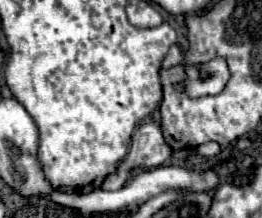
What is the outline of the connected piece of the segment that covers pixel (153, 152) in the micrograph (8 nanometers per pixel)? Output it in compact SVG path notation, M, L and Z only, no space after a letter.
M158 122L142 124L132 134L132 146L130 146L126 158L118 164L114 174L106 176L102 188L104 190L118 190L132 176L134 168L138 168L138 166L150 166L150 168L162 166L170 158L170 154L172 154L172 150L162 138L160 124Z

